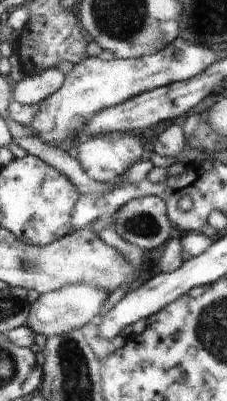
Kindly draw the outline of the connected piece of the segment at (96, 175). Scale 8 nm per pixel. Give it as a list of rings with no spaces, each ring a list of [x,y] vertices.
[[[121,132],[98,135],[85,142],[82,142],[81,139],[76,143],[78,150],[78,154],[75,156],[76,160],[92,180],[101,183],[113,182],[122,176],[131,166],[139,162],[144,151],[144,142],[141,136],[127,136]]]

